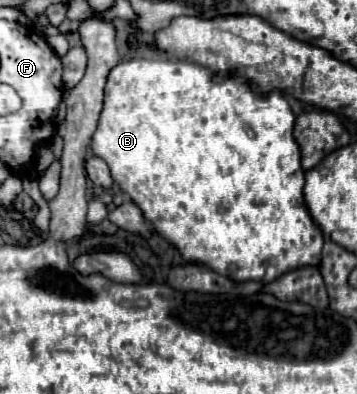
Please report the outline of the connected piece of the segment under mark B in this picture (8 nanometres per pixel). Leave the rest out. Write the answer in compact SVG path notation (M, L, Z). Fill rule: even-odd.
M146 57L146 59L132 59L118 63L110 75L104 89L104 107L98 121L98 129L92 137L92 151L94 155L102 157L112 173L114 183L128 193L128 197L142 209L144 217L152 223L156 233L164 237L168 243L172 243L180 255L186 261L202 263L214 269L220 275L232 275L232 279L238 281L260 281L260 283L272 283L280 275L306 267L306 265L320 265L320 253L324 245L324 235L320 227L314 223L312 215L308 213L308 207L304 203L304 169L300 163L300 145L296 143L292 131L294 131L294 113L288 103L288 99L280 91L268 91L268 95L262 95L254 91L250 81L242 77L226 77L222 81L212 79L212 71L208 67L202 67L188 59L168 59L168 57Z

